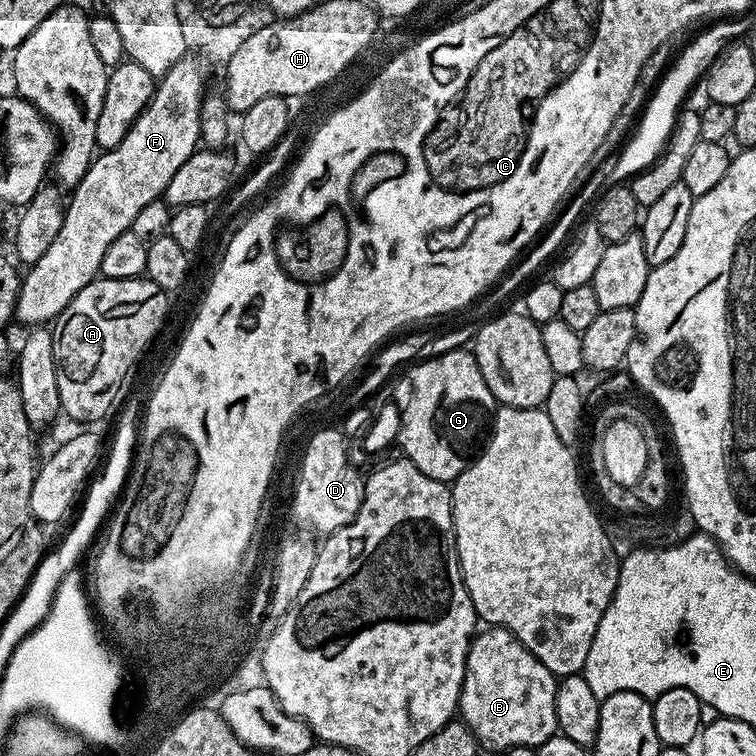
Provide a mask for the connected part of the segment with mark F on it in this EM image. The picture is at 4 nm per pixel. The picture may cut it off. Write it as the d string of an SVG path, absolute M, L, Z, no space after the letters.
M184 55L165 76L159 77L156 92L134 122L134 126L130 126L126 138L122 138L118 146L101 151L93 159L84 177L71 189L70 199L64 209L62 230L58 230L58 238L50 242L50 250L46 250L46 254L42 254L42 258L38 258L38 262L31 265L21 279L15 319L21 320L24 326L44 326L55 321L60 311L87 284L97 279L102 254L106 254L106 246L110 246L110 242L114 242L118 234L131 229L134 218L138 217L138 212L144 206L163 197L170 178L178 174L178 166L182 166L182 162L186 162L186 158L190 158L192 153L197 151L201 143L200 107L209 81L207 66L196 56L199 55Z

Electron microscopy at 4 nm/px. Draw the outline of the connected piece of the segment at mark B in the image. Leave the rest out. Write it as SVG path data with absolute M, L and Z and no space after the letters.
M485 627L477 631L468 647L459 719L475 734L477 745L497 748L497 753L514 746L537 749L558 732L557 683L557 677L510 630Z

